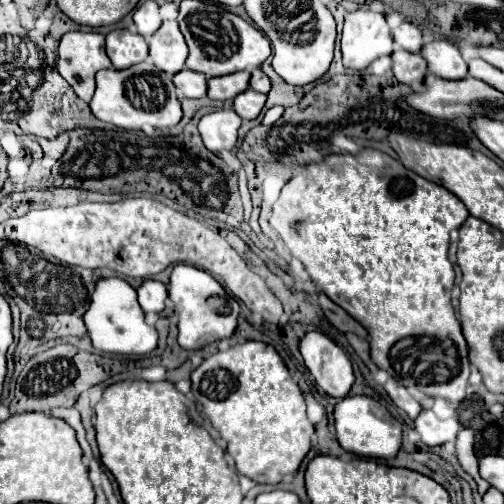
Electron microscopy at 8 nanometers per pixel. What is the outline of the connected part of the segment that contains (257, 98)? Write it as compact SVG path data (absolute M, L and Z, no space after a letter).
M246 89L234 99L234 111L242 119L256 119L264 109L264 103L266 103L266 95L256 93L254 89Z

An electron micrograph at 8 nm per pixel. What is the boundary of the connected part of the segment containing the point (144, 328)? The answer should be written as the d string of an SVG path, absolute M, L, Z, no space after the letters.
M120 277L96 281L88 311L84 313L84 325L94 349L104 355L144 355L156 349L158 333L144 321L144 311L136 299L136 289Z

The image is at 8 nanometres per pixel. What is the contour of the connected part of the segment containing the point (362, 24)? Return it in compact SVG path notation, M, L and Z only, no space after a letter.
M372 11L372 13L374 15L346 15L346 19L344 19L340 47L342 47L344 67L348 67L348 69L356 69L356 71L366 69L374 59L392 53L392 43L394 41L390 37L388 23L386 23L382 13L376 13L376 11Z

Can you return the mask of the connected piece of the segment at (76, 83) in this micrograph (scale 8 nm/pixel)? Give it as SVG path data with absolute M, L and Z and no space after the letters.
M66 33L60 41L58 73L68 81L74 93L90 101L94 95L94 75L100 69L112 67L106 49L104 35L100 33Z

